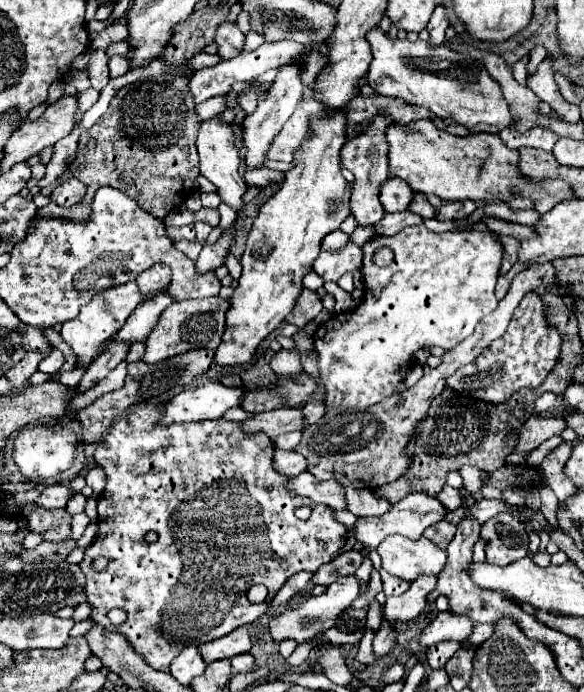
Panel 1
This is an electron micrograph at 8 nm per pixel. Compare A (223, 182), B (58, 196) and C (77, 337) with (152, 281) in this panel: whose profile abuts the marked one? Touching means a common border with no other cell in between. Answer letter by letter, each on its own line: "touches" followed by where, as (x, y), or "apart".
A: apart
B: apart
C: touches (139, 289)

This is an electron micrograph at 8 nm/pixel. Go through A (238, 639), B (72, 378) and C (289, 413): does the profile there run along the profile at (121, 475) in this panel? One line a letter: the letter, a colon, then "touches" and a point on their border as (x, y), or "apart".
A: touches (222, 636)
B: apart
C: touches (255, 431)

